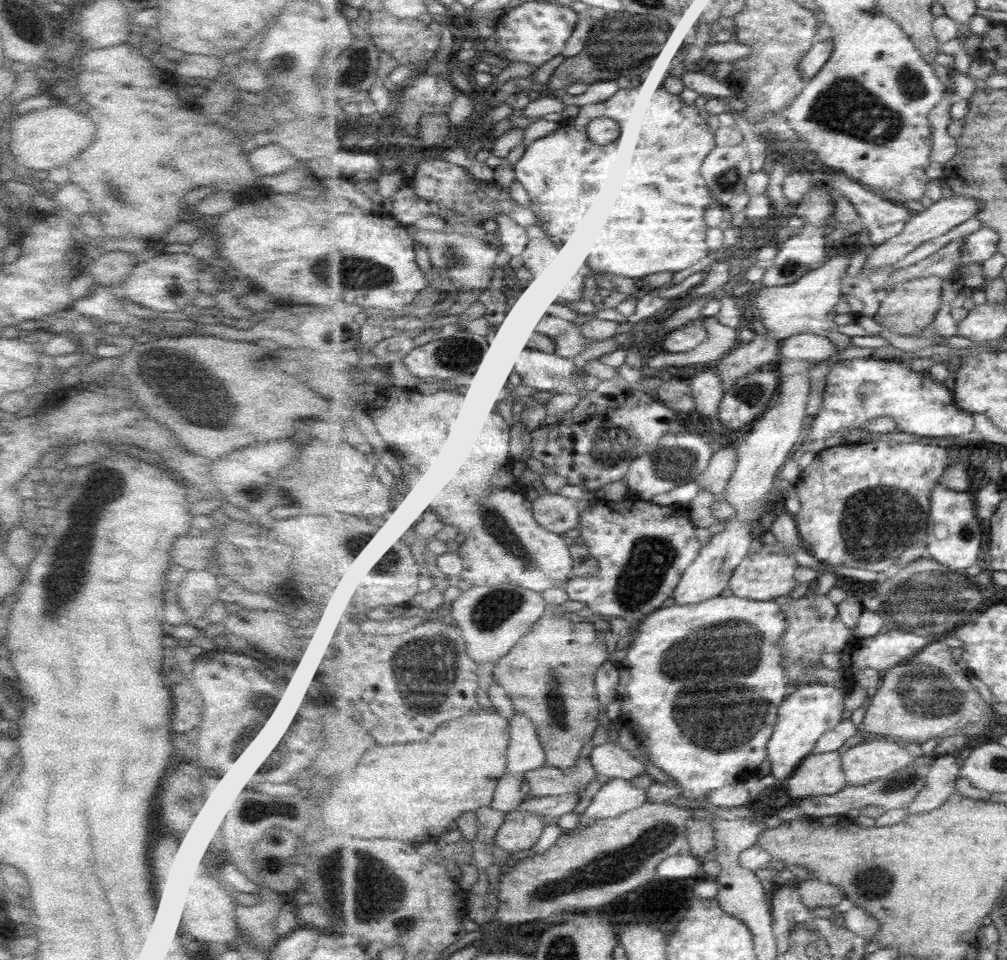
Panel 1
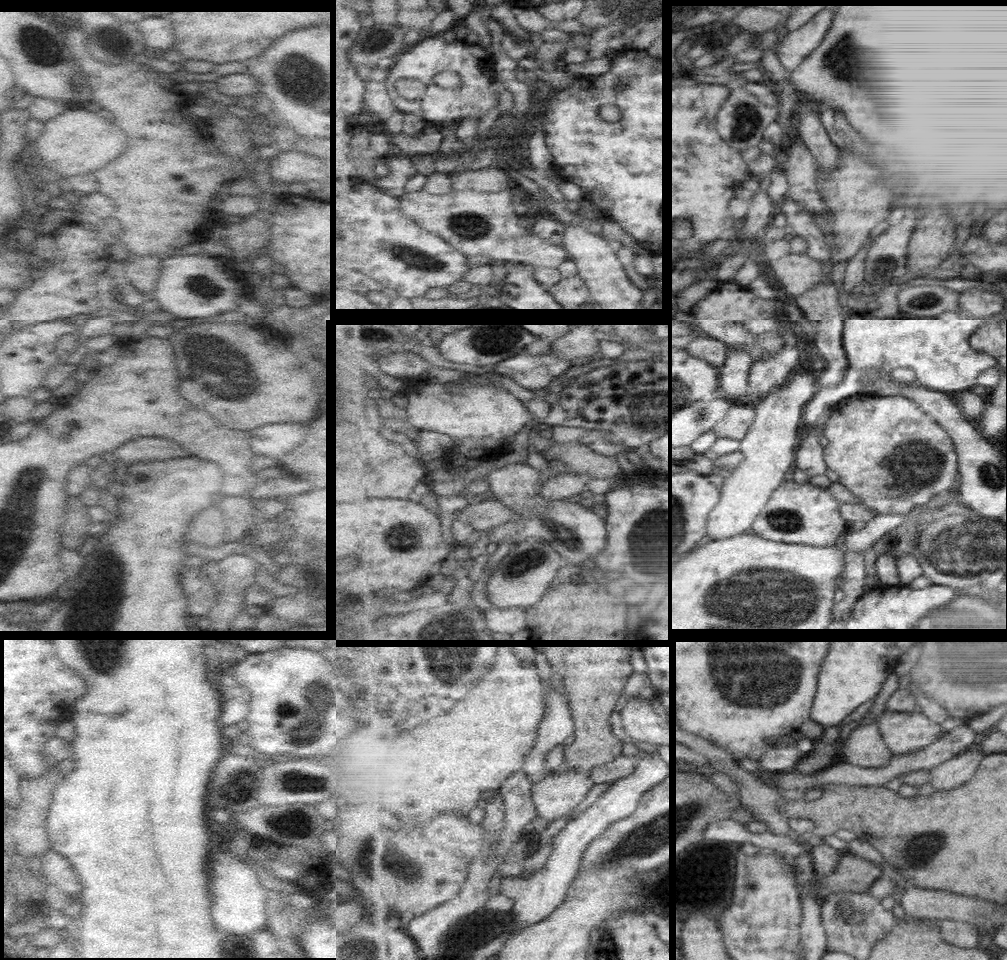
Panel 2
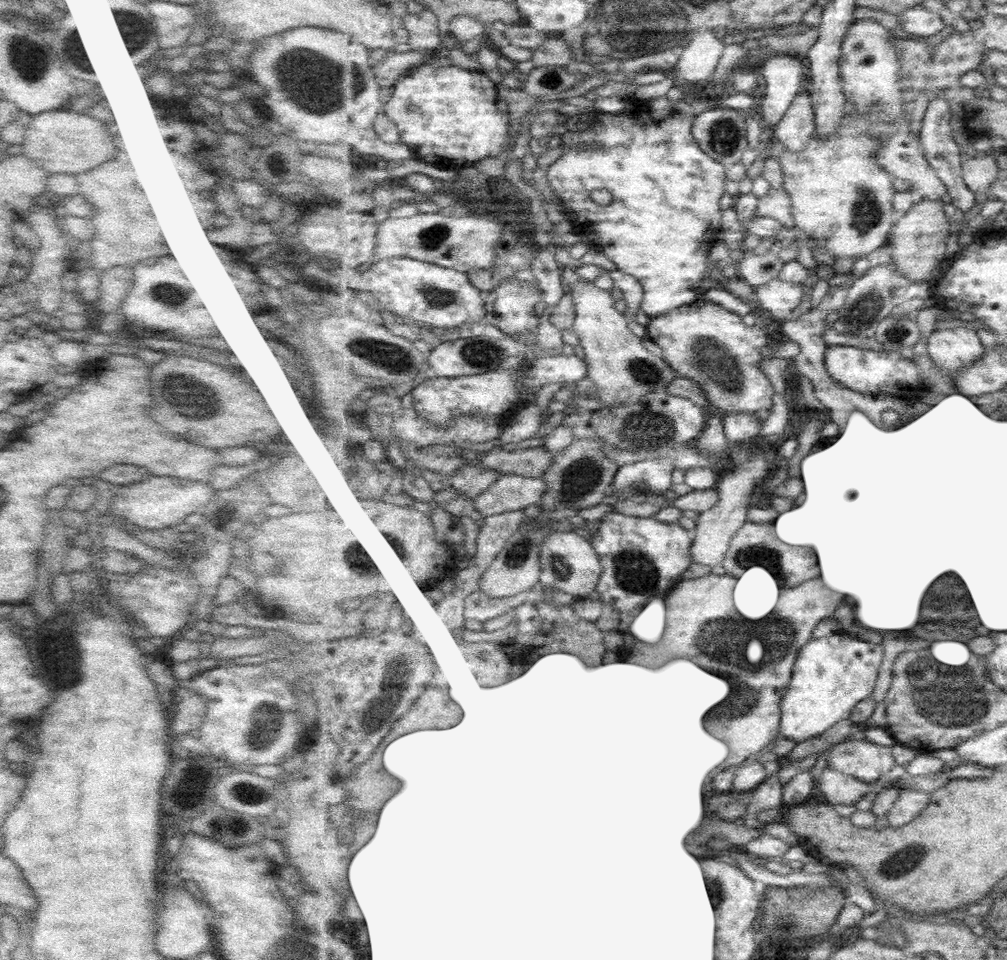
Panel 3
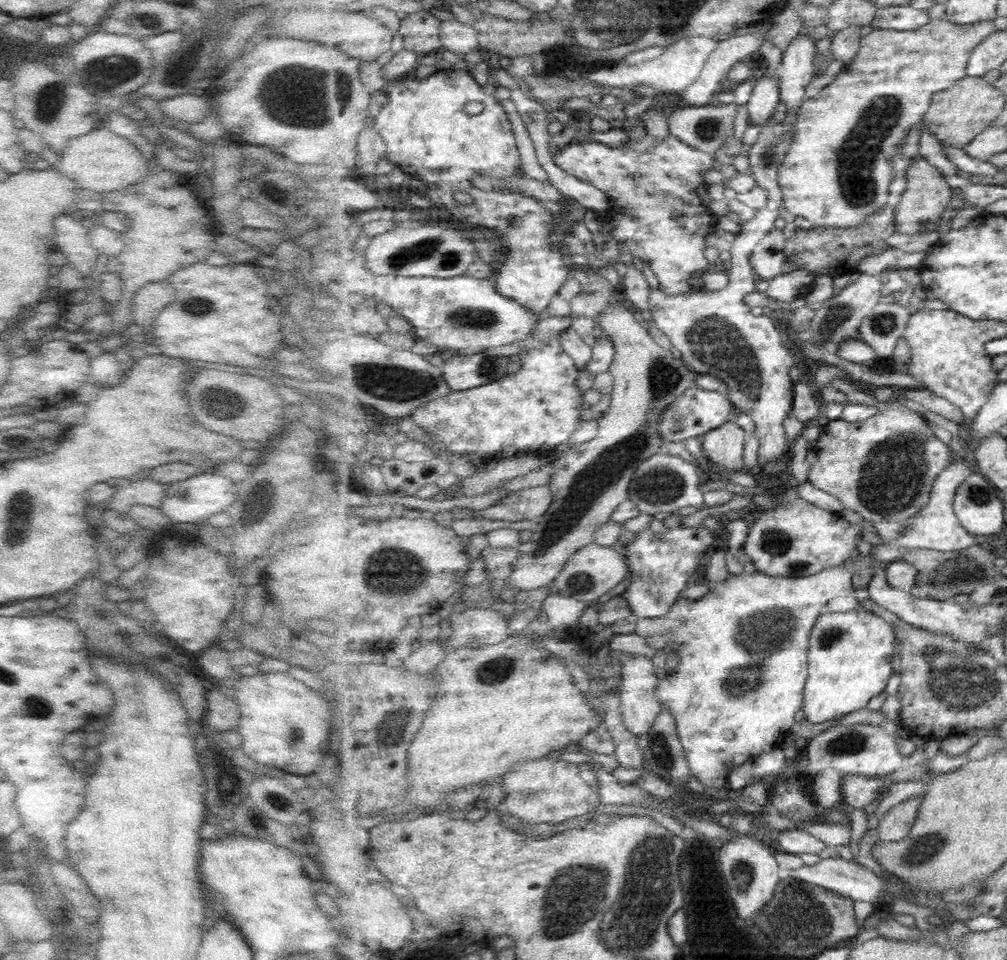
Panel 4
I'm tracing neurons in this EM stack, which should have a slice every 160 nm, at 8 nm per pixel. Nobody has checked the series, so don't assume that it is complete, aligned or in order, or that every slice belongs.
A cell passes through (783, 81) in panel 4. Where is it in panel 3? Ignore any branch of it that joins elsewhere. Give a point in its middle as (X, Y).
(794, 133)

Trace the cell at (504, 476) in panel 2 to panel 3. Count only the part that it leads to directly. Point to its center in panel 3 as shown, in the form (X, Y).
(570, 564)

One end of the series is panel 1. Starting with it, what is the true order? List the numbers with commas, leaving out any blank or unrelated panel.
1, 2, 3, 4

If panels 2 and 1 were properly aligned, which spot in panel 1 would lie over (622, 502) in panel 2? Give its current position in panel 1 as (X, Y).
(603, 541)

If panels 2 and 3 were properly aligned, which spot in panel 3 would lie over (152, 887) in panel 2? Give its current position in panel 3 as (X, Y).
(97, 897)

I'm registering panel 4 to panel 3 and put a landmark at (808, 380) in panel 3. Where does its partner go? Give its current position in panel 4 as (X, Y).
(814, 364)

